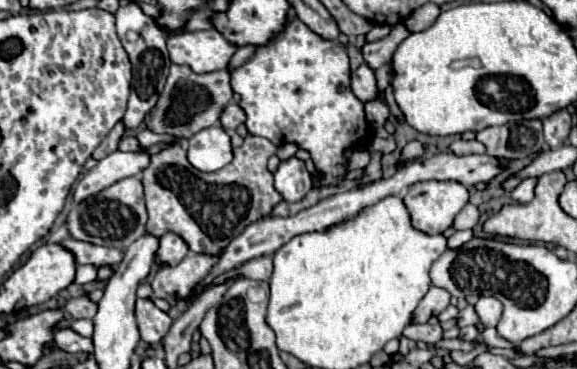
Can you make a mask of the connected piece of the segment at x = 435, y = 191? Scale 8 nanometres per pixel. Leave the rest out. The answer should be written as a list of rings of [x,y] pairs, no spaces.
[[[424,181],[408,187],[408,193],[404,195],[404,205],[408,207],[408,213],[412,217],[412,225],[416,229],[422,229],[424,233],[436,235],[448,229],[458,215],[458,211],[468,203],[468,189],[458,181]]]

